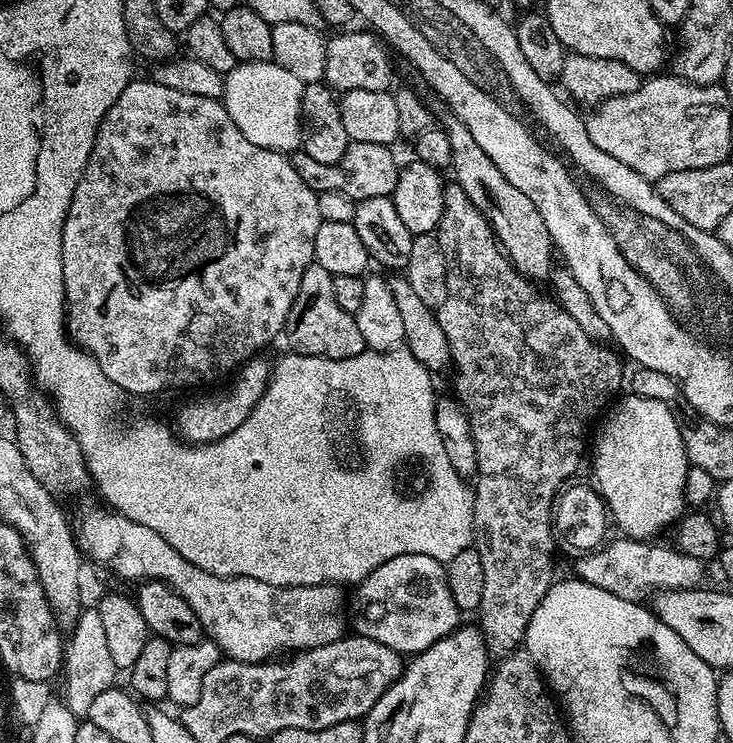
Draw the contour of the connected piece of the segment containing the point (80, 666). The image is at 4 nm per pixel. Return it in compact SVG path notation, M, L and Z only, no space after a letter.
M95 606L85 607L80 615L76 617L71 625L72 637L67 637L66 651L62 663L62 677L64 676L64 693L62 699L68 705L69 710L78 718L87 717L90 706L93 705L94 698L102 694L107 688L113 687L117 683L118 669L114 666L114 658L110 658L110 645L106 642L106 633L102 626L102 618L98 614Z

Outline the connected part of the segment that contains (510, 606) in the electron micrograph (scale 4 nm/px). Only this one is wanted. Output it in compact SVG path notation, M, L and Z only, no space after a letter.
M454 182L445 183L444 186L444 209L442 210L442 218L440 219L440 225L435 230L435 235L439 237L441 250L445 256L445 262L448 263L448 273L446 274L446 290L448 291L448 296L445 298L444 301L440 304L439 307L435 309L436 314L436 321L440 323L442 326L442 334L446 336L446 342L448 343L448 355L450 357L450 364L451 367L454 369L456 367L456 392L455 395L458 397L461 404L464 405L467 414L468 414L468 421L470 422L470 426L472 427L472 437L474 438L474 446L476 447L476 453L478 454L478 462L476 463L476 471L478 475L475 477L474 480L474 491L473 491L473 500L475 502L475 510L474 510L474 518L475 522L473 524L473 531L474 531L474 547L480 554L480 559L482 560L482 567L484 569L484 588L482 589L482 598L480 600L480 604L476 611L476 617L478 617L477 625L480 629L480 632L483 634L484 638L484 645L488 647L488 655L492 658L503 658L510 655L512 652L517 651L523 645L524 642L524 630L528 628L529 618L532 617L534 614L534 610L537 609L538 603L545 597L546 593L552 587L554 583L554 579L556 574L554 574L554 542L556 543L556 536L554 533L554 507L555 501L561 488L568 482L573 479L571 478L572 475L576 472L576 467L580 464L580 455L584 452L584 435L588 432L588 420L592 420L595 418L596 415L600 412L600 407L603 404L608 403L614 396L615 392L619 390L620 383L625 383L626 380L626 372L624 376L624 368L620 365L621 357L617 355L615 351L607 352L606 347L601 346L597 341L592 340L589 334L586 334L586 331L582 330L582 327L578 326L578 323L574 322L573 318L564 310L560 305L557 303L555 299L548 298L548 300L543 300L542 297L536 296L536 288L537 285L533 283L533 281L529 280L527 276L523 276L520 272L516 271L516 267L512 265L508 261L507 256L504 254L503 248L500 247L500 241L496 239L495 236L492 235L492 227L488 225L488 220L486 219L483 214L478 211L478 209L472 205L470 202L470 198L466 198L466 194L462 190L462 186L458 186Z

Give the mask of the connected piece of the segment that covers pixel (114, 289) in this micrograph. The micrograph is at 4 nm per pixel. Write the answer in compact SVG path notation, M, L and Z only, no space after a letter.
M148 78L148 80L133 79L126 86L126 90L122 90L122 94L118 94L118 102L114 102L114 106L110 106L110 110L106 110L106 114L98 126L96 141L90 150L90 158L86 162L86 170L74 190L70 210L64 219L62 278L66 286L66 331L69 337L85 352L89 352L98 362L98 366L102 366L102 374L106 374L106 378L110 378L110 382L114 382L121 393L127 395L129 392L132 396L152 396L155 392L168 392L171 388L196 388L199 384L208 384L211 380L226 375L227 372L229 374L235 373L237 369L247 364L257 354L263 353L260 351L279 332L281 335L285 331L288 315L294 306L294 298L298 294L298 286L302 282L302 274L314 262L314 234L318 234L318 226L322 223L318 214L316 194L314 189L306 186L306 182L302 182L302 178L298 178L298 170L294 170L291 159L285 153L275 152L262 146L254 146L254 142L250 142L250 138L246 138L246 134L242 134L242 130L238 130L238 126L234 126L234 118L230 118L230 114L225 110L220 100L202 98L198 94L186 94L182 90L170 90L170 86L162 86L154 78Z

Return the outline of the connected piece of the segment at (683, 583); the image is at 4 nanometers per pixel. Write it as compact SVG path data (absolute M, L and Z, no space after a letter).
M619 537L611 540L604 549L587 553L576 564L575 575L592 586L615 594L618 598L639 601L644 594L666 589L697 588L705 580L705 563L689 555L683 555L671 545L662 546L660 542L633 540L632 537Z

